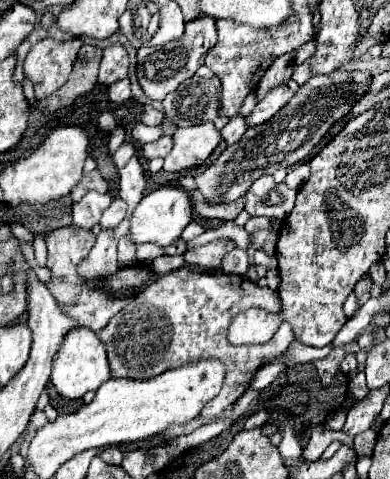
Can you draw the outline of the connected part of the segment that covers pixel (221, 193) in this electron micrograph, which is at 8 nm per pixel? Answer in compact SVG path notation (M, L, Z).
M336 69L330 75L316 75L308 79L296 95L280 109L270 121L250 127L244 137L228 145L222 155L204 171L196 173L194 179L208 203L230 203L244 195L250 185L260 175L272 175L280 167L290 167L294 163L310 157L312 149L322 141L334 123L344 119L352 107L364 97L366 85L372 81L368 71L344 71Z

